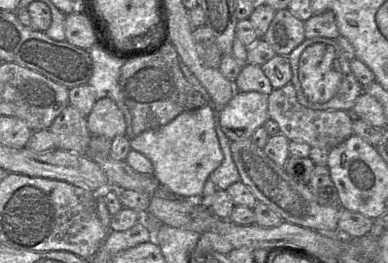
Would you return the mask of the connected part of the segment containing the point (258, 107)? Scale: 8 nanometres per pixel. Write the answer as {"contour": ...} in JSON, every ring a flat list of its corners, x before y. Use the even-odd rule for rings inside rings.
{"contour":[[236,92,230,102,219,111,219,124,231,141,251,139,255,130,270,119,268,115,268,95,251,92]]}

